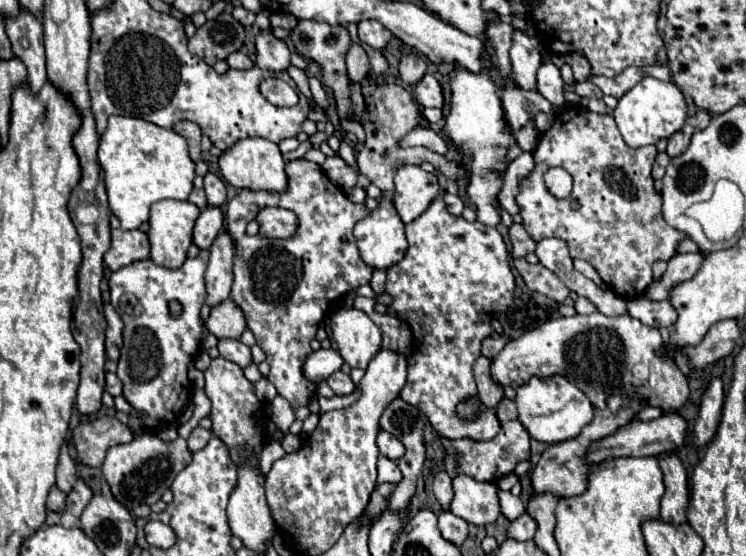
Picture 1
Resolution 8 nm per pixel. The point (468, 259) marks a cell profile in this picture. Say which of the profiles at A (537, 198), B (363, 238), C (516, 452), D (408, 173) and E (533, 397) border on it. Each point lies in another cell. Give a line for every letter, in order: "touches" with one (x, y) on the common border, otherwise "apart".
A: apart
B: touches (405, 251)
C: touches (478, 440)
D: touches (423, 211)
E: apart

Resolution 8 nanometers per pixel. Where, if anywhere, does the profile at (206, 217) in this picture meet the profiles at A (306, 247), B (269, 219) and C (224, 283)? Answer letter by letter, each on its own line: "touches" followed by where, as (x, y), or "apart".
A: touches (224, 219)
B: apart
C: touches (215, 238)

